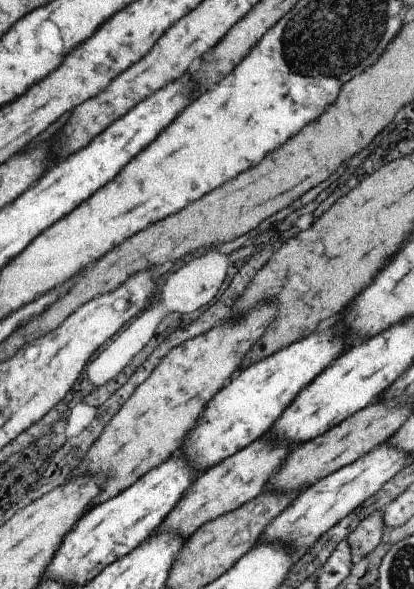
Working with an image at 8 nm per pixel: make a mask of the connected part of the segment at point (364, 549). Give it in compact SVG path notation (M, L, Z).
M382 513L368 515L358 527L348 536L348 543L351 547L353 557L362 557L373 553L378 548L381 535L385 532L385 521Z

